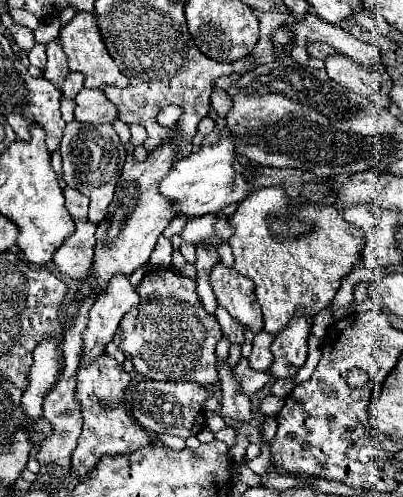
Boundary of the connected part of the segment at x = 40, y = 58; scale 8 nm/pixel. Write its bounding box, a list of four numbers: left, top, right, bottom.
[28,45,46,71]

